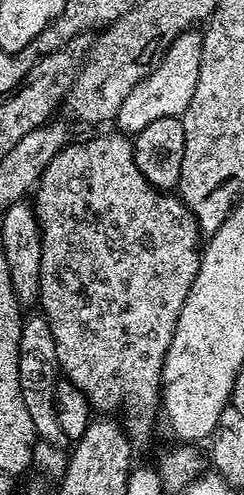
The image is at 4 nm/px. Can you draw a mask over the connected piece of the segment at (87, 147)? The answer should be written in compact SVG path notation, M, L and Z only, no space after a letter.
M112 132L113 134L101 134L98 138L89 138L86 142L74 141L72 144L65 146L64 149L60 150L58 154L51 160L51 164L47 164L47 168L42 172L40 178L36 182L35 195L37 194L37 204L32 207L33 214L37 218L38 228L41 231L41 242L42 242L42 258L41 258L41 289L39 307L41 306L40 313L49 322L51 336L54 337L55 352L58 353L58 360L56 365L61 368L65 374L64 377L71 384L75 384L75 388L79 388L79 392L83 392L83 396L87 396L90 407L94 411L100 412L102 415L109 416L121 406L121 410L125 413L123 417L123 426L126 431L134 439L145 438L149 434L149 425L156 420L157 414L159 418L159 411L162 409L163 403L161 400L161 391L163 389L163 383L161 381L161 373L165 368L165 357L167 356L169 349L173 346L173 337L175 336L175 328L177 327L177 321L179 320L179 312L183 312L183 304L187 300L187 292L191 292L191 284L195 280L197 275L197 269L201 263L201 250L199 245L197 246L197 238L199 239L199 231L197 228L197 220L193 217L193 213L185 207L184 202L181 201L180 197L174 196L169 192L162 192L157 189L156 186L152 186L149 181L143 176L143 172L139 172L139 168L135 164L133 159L133 144L132 141L124 133Z

